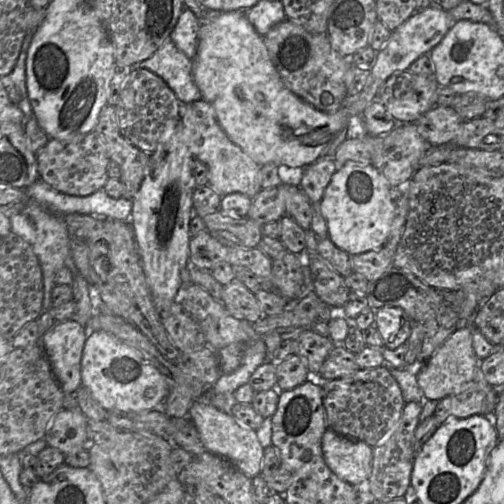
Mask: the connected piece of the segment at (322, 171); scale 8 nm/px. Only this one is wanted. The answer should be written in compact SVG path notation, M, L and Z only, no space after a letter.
M320 157L303 168L300 188L311 203L320 202L333 174L336 172L334 157Z

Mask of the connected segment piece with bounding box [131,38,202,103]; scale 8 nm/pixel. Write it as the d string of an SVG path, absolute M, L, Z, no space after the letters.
M169 38L149 58L131 65L132 69L148 69L162 78L180 103L202 99L194 83L193 62Z

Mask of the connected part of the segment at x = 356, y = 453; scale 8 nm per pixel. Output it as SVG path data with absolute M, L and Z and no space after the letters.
M327 428L322 437L326 464L341 480L357 487L368 480L372 469L373 447L344 437Z

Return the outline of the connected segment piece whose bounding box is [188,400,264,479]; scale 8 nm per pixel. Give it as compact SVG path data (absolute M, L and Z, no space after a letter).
M198 400L191 405L188 417L197 428L207 451L227 459L250 479L261 474L264 447L259 442L255 430L240 424L231 413Z

